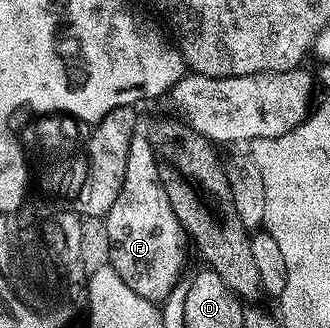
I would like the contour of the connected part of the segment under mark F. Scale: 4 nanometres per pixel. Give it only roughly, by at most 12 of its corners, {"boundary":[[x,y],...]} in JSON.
{"boundary":[[146,132],[105,218],[109,264],[162,303],[187,265]]}

